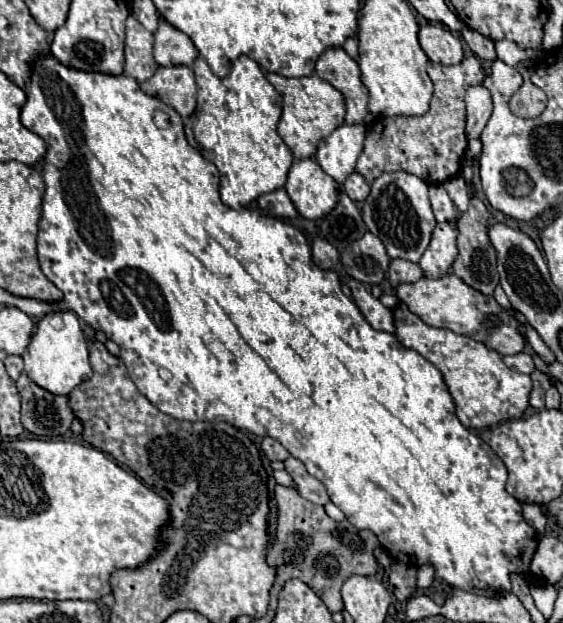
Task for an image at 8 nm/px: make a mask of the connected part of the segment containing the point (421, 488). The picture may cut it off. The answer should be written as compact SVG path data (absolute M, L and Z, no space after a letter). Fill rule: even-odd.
M42 53L40 57L34 59L32 63L32 69L30 69L30 79L26 83L26 103L22 107L24 111L24 117L22 123L26 129L34 131L36 135L40 135L46 143L48 143L48 151L44 155L44 171L42 171L42 177L44 177L45 191L42 201L42 217L40 217L40 223L38 223L38 261L40 261L40 269L42 273L62 291L62 301L58 301L58 309L60 311L72 311L76 313L80 319L84 319L88 325L92 325L94 329L100 329L106 333L108 339L112 339L114 343L118 343L120 347L120 359L124 361L126 369L128 369L128 375L130 379L136 383L136 387L140 389L142 395L148 397L148 401L152 405L156 405L162 413L174 417L174 419L186 419L186 421L228 421L230 425L238 427L238 429L246 429L254 435L268 435L268 437L274 437L278 439L288 451L290 455L294 455L296 459L300 459L302 463L306 463L306 469L310 475L318 477L326 489L328 489L328 495L330 495L330 501L346 515L346 519L358 527L358 529L370 529L376 533L378 541L384 545L384 549L388 549L392 553L394 559L406 563L406 565L424 565L424 563L432 563L436 567L436 577L448 585L456 585L464 591L472 591L472 593L480 593L480 595L488 595L488 597L494 597L494 595L508 595L510 593L510 573L518 571L518 573L524 573L530 577L530 571L528 571L528 565L530 565L530 559L536 551L536 545L538 545L538 535L536 531L524 521L522 517L522 503L518 499L514 499L512 495L506 493L504 485L506 485L506 467L502 463L502 459L476 435L470 435L470 431L458 421L456 413L454 413L454 403L452 403L452 397L448 395L446 391L446 385L444 385L444 379L440 375L440 371L428 361L424 359L420 353L412 351L412 349L406 349L402 347L402 343L392 335L392 333L384 333L384 331L376 331L370 327L370 323L366 321L366 317L360 313L360 309L356 307L356 303L352 303L344 293L342 293L342 285L340 285L340 277L336 271L324 271L324 269L318 269L314 263L312 263L312 253L310 253L310 245L306 241L306 237L294 229L292 225L288 225L286 221L278 219L278 217L270 217L266 213L253 208L243 208L240 211L234 211L226 205L222 205L220 201L220 195L218 195L218 169L206 161L194 147L188 145L186 137L184 137L184 125L182 125L182 117L170 109L166 103L162 103L160 99L156 97L150 97L146 95L138 81L134 77L128 77L128 75L106 75L106 73L86 73L86 71L80 71L80 69L74 69L74 67L66 67L62 65L56 57L52 57L50 53Z

